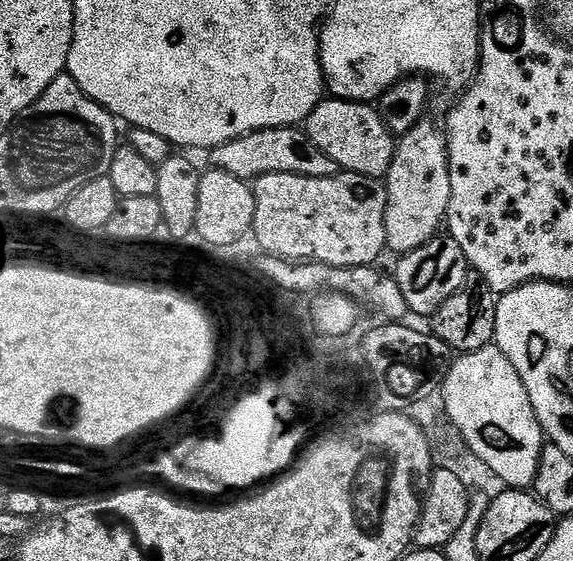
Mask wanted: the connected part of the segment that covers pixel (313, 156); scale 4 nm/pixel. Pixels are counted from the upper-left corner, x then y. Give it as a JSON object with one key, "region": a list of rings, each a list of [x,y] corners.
{"region":[[[297,126],[273,127],[263,131],[253,131],[239,139],[228,141],[213,148],[213,166],[219,171],[232,173],[247,181],[259,179],[262,175],[288,173],[289,175],[307,175],[308,177],[332,177],[339,174],[340,168],[328,153],[320,153],[313,141],[306,136],[305,130]]]}

